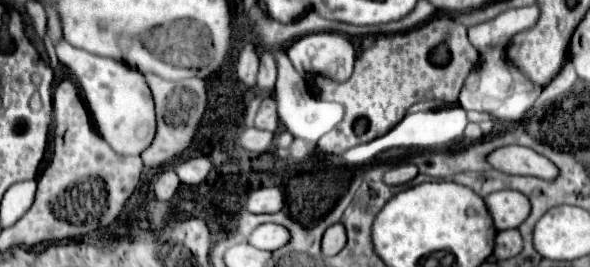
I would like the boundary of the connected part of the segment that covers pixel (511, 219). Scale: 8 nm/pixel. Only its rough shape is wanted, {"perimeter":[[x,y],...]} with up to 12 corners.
{"perimeter":[[520,191],[484,197],[498,231],[516,229],[530,215]]}

